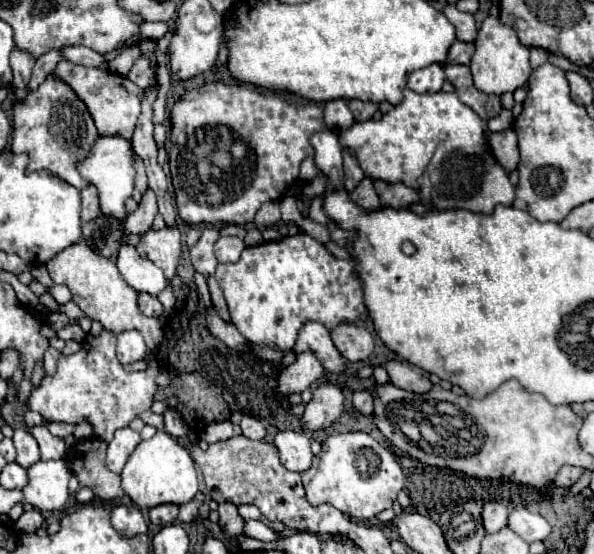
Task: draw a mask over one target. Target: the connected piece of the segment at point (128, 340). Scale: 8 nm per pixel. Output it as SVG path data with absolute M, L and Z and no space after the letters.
M128 330L128 332L122 332L118 334L118 348L116 348L116 354L118 354L118 360L122 364L134 364L138 360L144 360L152 350L144 344L144 338L140 336L140 332L136 330Z

